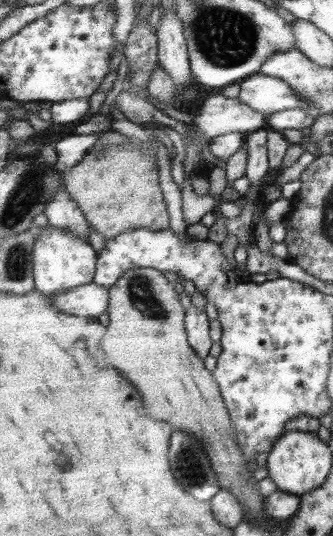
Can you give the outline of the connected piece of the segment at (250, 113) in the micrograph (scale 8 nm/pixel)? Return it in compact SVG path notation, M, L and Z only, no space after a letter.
M210 95L195 109L193 125L206 137L213 137L230 132L247 134L256 130L267 129L268 115L258 113L246 106L238 98Z

